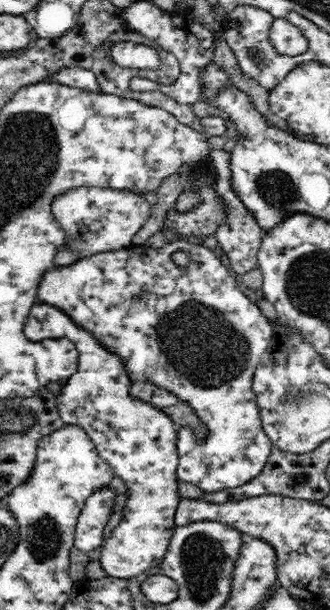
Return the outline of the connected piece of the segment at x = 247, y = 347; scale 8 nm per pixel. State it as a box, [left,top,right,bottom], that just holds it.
[38,239,275,493]

